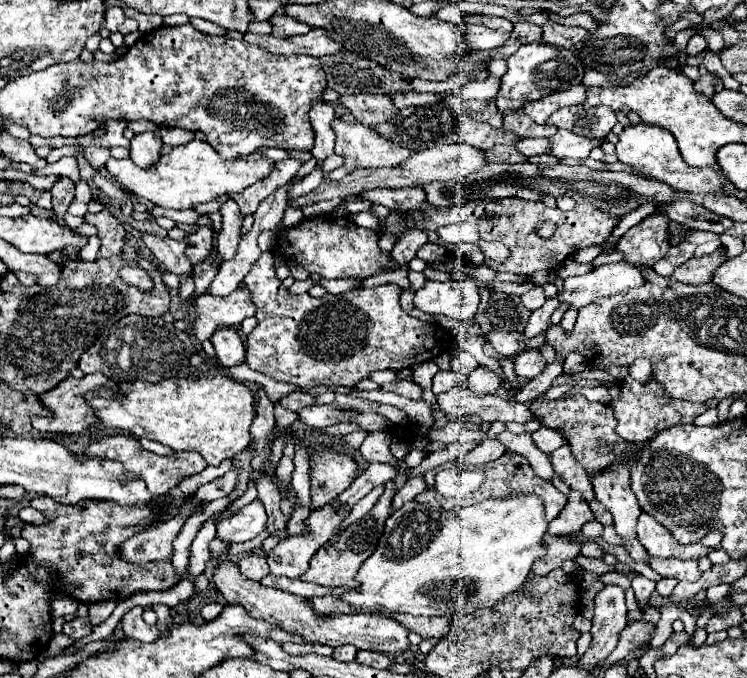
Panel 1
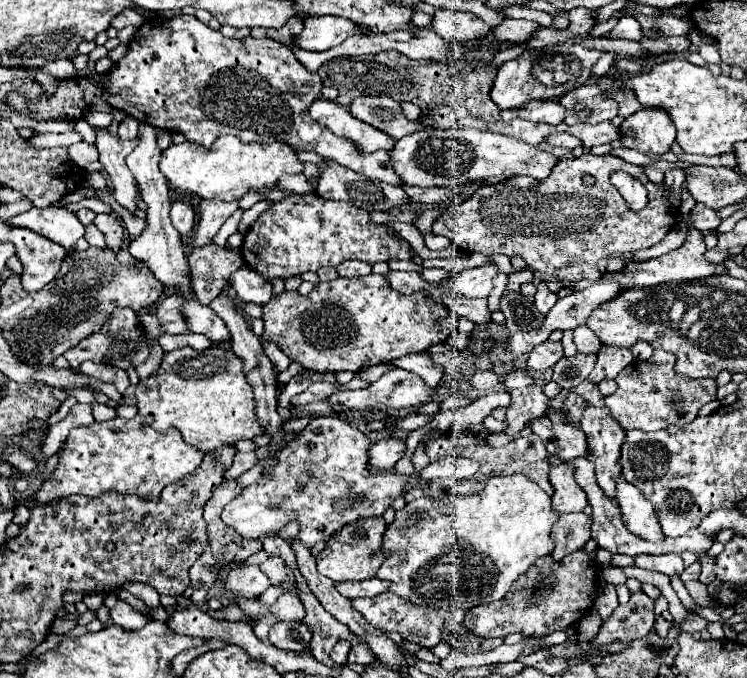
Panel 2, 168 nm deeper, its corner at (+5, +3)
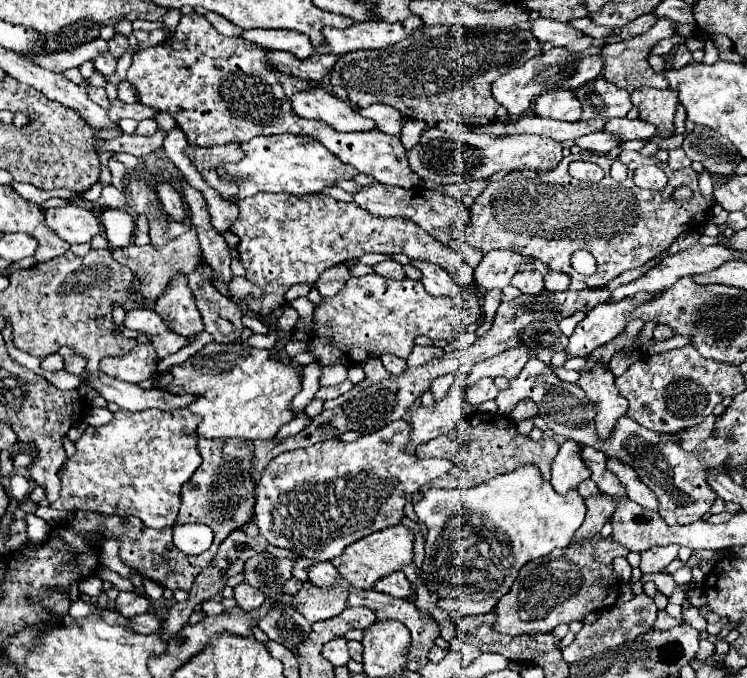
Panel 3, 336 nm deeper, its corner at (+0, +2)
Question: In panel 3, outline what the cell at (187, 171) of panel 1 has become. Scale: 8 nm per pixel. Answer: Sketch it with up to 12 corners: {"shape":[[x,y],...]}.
{"shape":[[257,136],[217,166],[237,200],[315,194],[357,172],[307,136]]}

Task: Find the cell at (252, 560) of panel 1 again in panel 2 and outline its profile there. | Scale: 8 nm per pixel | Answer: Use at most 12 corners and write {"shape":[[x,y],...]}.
{"shape":[[256,565],[230,569],[224,589],[258,599],[268,577]]}

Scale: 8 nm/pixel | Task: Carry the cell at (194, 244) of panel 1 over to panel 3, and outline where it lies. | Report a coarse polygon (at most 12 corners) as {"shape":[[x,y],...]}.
{"shape":[[159,184],[163,210],[177,222],[187,218],[183,196],[171,184]]}

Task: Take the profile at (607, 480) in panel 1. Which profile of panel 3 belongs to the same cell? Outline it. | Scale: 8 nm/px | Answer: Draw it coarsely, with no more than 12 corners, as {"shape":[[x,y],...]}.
{"shape":[[585,358],[565,366],[585,370],[579,378],[595,406],[595,426],[601,440],[609,440],[627,400],[615,386],[605,364],[585,368]]}

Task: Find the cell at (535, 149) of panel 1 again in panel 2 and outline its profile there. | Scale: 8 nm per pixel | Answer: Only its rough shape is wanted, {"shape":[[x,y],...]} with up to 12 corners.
{"shape":[[552,133],[546,141],[552,145],[574,147],[582,145],[570,133]]}

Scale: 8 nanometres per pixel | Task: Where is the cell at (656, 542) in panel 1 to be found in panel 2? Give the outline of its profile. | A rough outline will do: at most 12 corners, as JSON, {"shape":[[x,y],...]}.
{"shape":[[618,477],[626,527],[652,543],[664,539],[652,503]]}

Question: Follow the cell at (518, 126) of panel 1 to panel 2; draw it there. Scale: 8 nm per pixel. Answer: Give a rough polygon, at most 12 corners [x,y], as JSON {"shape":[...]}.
{"shape":[[552,99],[500,111],[502,121],[522,117],[558,125],[566,109]]}

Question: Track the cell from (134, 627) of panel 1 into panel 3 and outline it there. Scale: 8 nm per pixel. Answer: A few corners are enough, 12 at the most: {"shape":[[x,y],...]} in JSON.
{"shape":[[119,592],[115,612],[133,618],[149,610],[149,600],[133,592]]}

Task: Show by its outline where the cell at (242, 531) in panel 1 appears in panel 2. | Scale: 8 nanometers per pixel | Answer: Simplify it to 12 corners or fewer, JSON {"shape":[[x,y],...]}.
{"shape":[[318,417],[226,505],[242,537],[290,517],[312,549],[382,517],[418,479],[468,479],[472,459],[370,473],[370,439]]}

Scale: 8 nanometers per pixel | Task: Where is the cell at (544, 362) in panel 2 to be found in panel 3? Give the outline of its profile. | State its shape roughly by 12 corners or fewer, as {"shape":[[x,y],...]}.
{"shape":[[649,292],[595,306],[569,336],[565,354],[587,356],[617,338],[623,314]]}

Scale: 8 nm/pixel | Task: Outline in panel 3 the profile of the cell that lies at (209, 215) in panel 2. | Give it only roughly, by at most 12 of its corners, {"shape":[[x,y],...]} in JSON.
{"shape":[[195,226],[165,248],[129,244],[111,254],[157,300],[175,272],[203,262]]}

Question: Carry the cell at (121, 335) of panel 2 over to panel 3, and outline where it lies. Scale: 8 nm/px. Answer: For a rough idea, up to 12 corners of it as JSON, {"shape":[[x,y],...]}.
{"shape":[[71,348],[59,354],[65,358],[65,370],[81,374],[87,360],[75,354]]}

